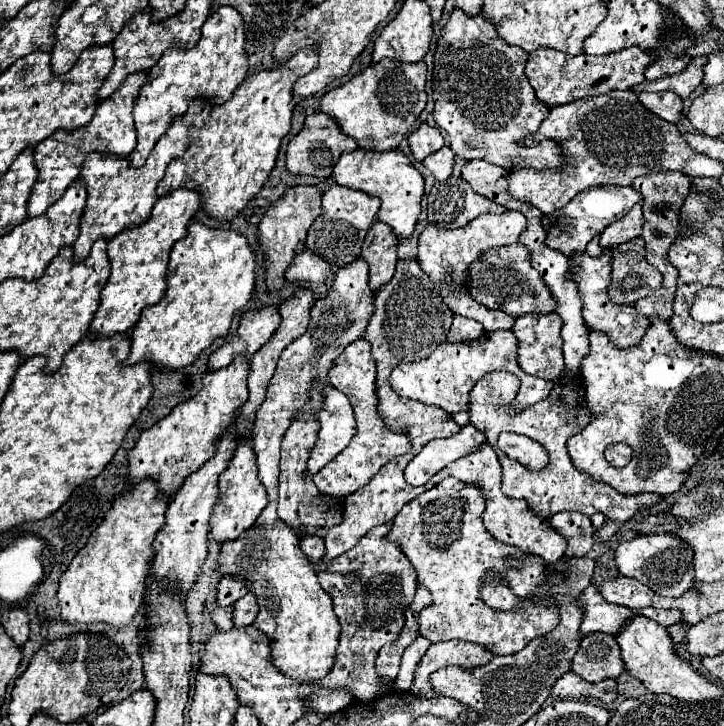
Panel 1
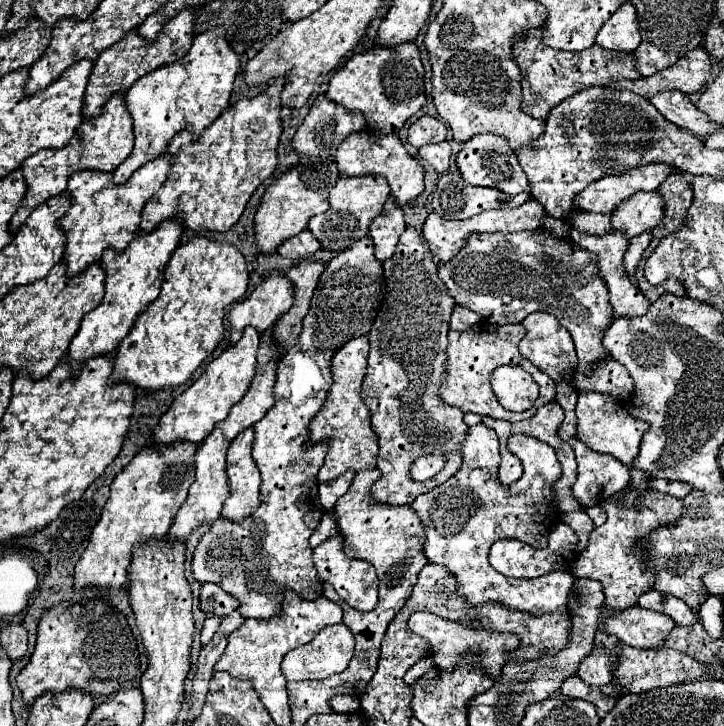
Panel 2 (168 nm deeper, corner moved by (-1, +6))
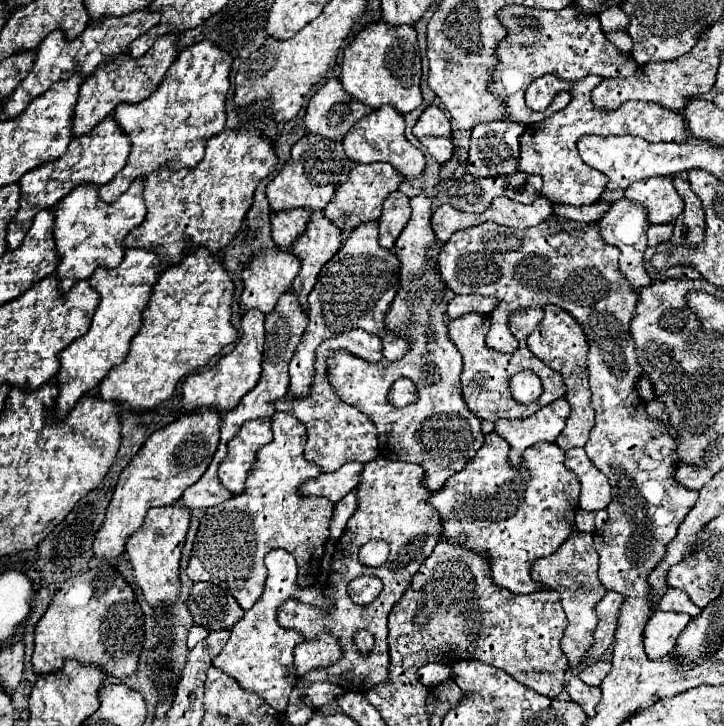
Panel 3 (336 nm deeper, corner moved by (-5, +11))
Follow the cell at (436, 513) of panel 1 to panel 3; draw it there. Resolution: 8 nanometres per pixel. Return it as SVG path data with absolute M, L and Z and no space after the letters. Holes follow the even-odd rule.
M497 432L487 434L485 444L477 452L477 456L463 470L452 475L439 492L433 492L429 496L429 504L437 510L441 518L443 540L481 554L489 562L491 578L497 586L507 588L513 594L531 594L539 592L535 588L545 588L529 576L533 560L555 552L575 526L575 512L579 504L579 480L571 470L565 468L565 452L557 444L533 444L531 452L527 448L527 452L523 454L523 466L519 466L517 470L507 464L507 450L509 444Z

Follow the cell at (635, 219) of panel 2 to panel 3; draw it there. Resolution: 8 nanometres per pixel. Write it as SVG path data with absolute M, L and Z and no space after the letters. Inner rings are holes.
M647 178L647 180L639 180L639 182L631 184L625 190L625 198L629 198L631 202L637 202L641 206L645 206L647 218L649 218L651 224L669 224L669 222L673 222L683 212L683 200L677 196L677 190L675 190L671 178Z

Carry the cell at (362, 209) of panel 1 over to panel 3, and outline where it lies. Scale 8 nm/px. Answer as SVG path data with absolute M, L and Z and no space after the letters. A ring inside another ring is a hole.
M375 162L375 164L357 164L349 172L349 180L341 184L329 202L329 206L323 210L323 216L329 216L329 220L343 232L353 232L359 224L379 220L383 200L389 192L395 192L403 178L395 172L395 168L387 162Z

